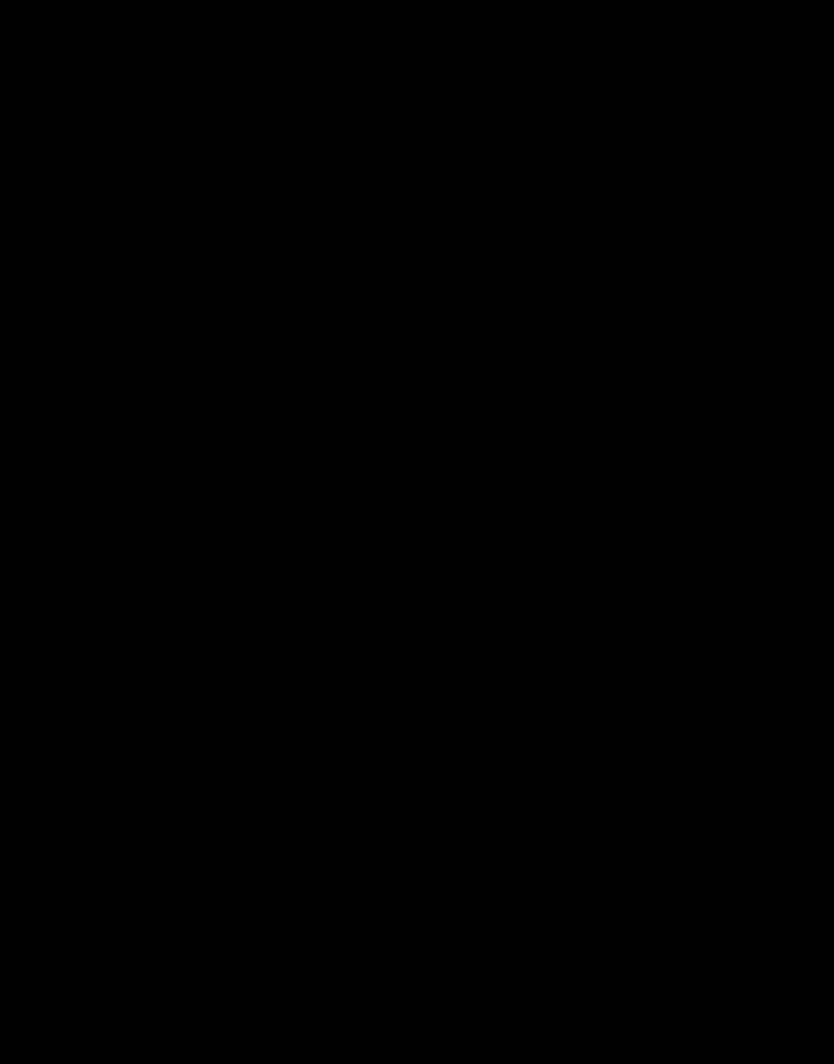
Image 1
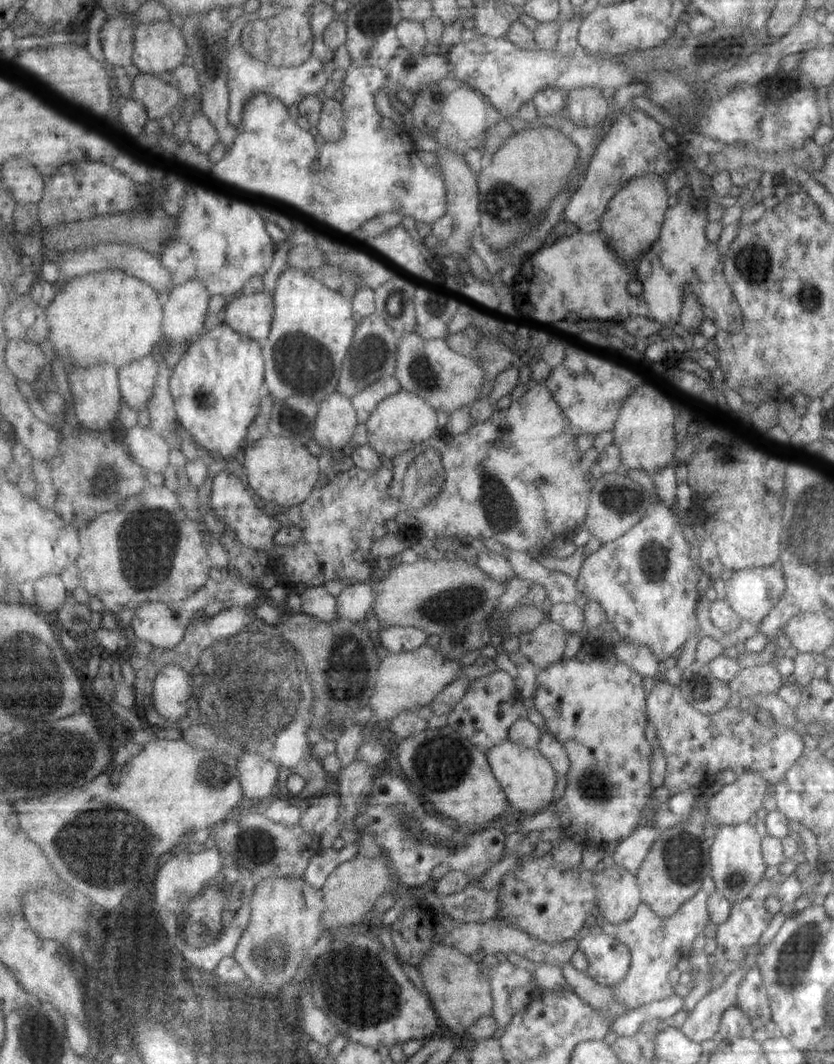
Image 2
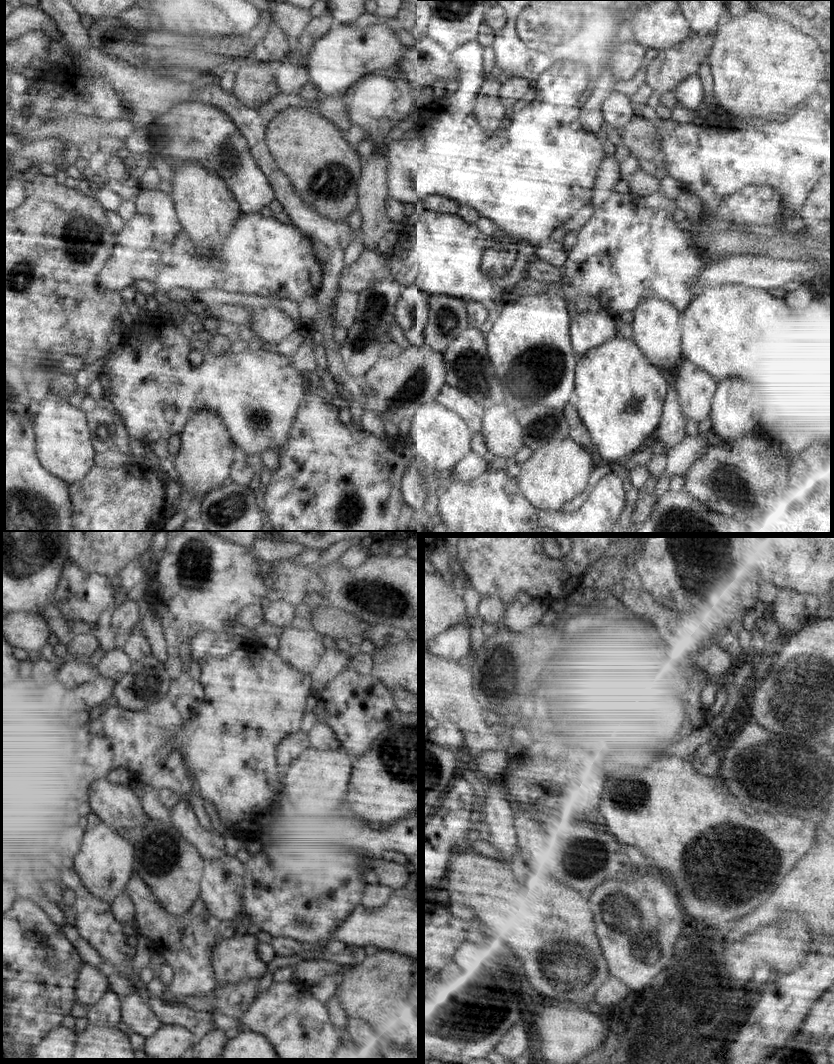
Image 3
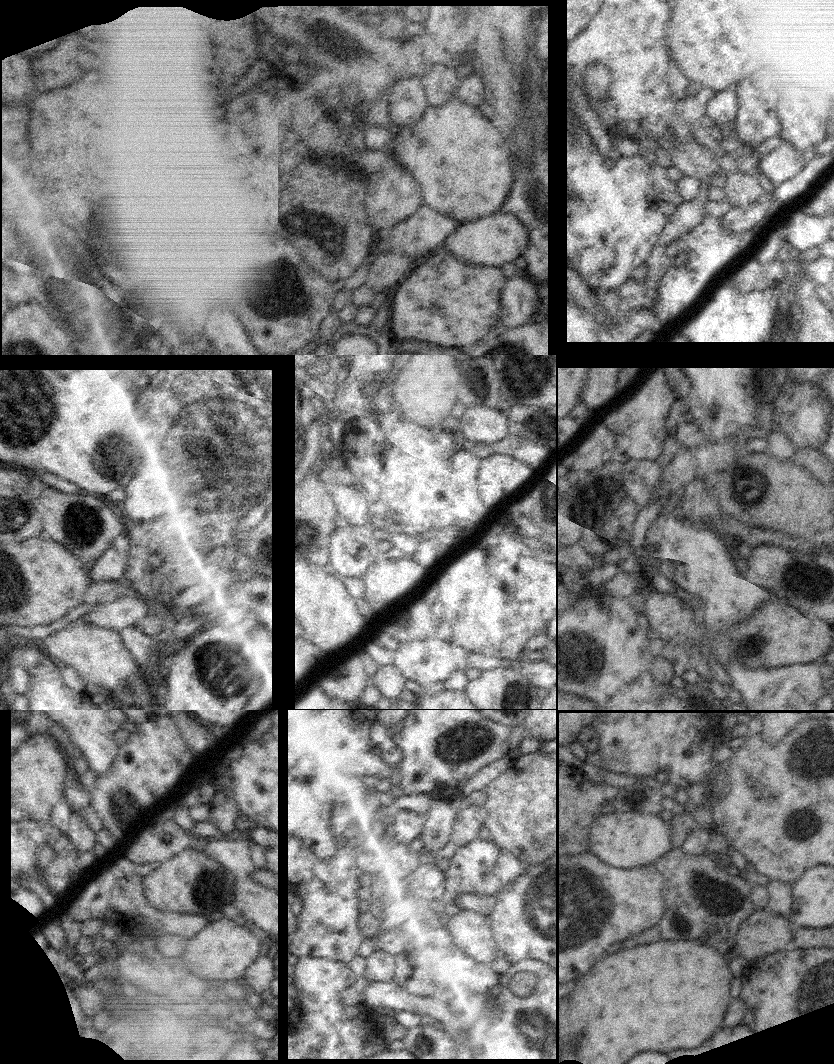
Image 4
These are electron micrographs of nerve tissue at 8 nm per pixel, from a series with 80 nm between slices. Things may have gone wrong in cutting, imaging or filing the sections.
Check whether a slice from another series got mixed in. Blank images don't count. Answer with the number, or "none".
none

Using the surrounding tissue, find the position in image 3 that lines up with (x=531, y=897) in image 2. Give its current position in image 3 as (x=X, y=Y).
(x=311, y=888)

